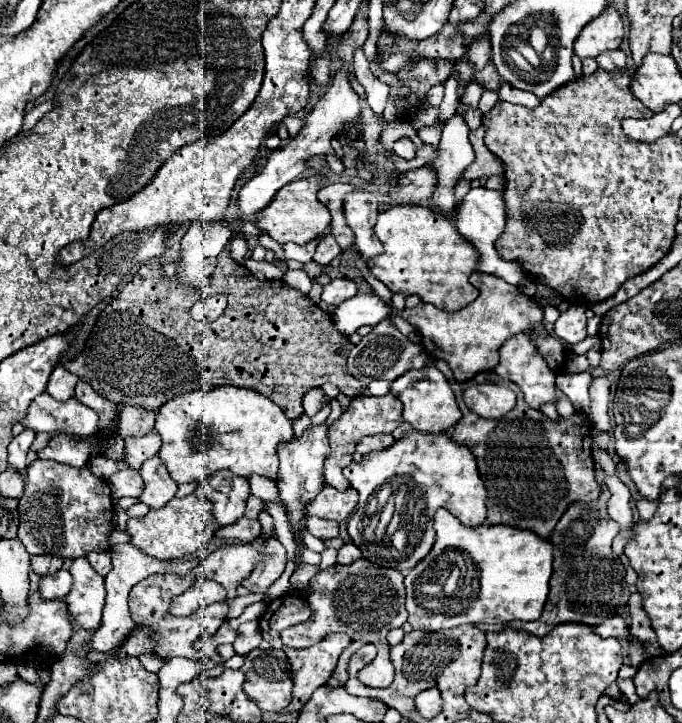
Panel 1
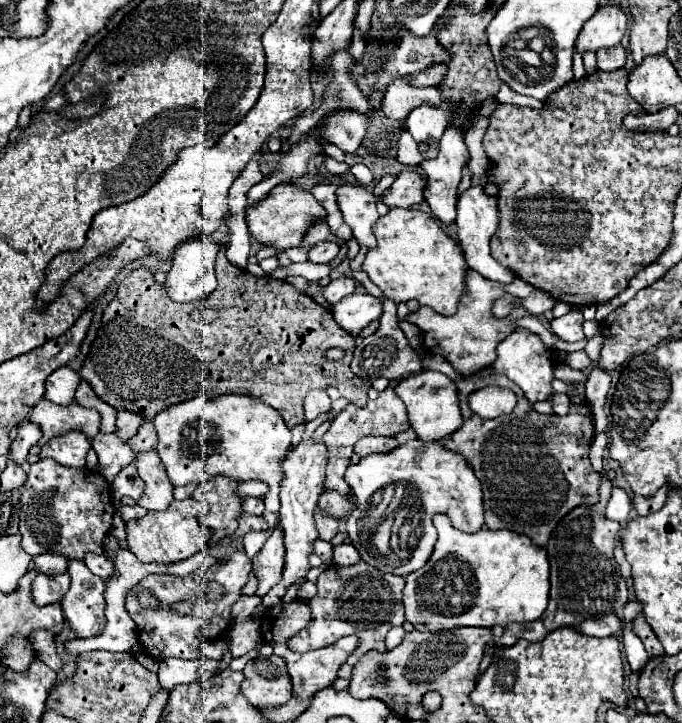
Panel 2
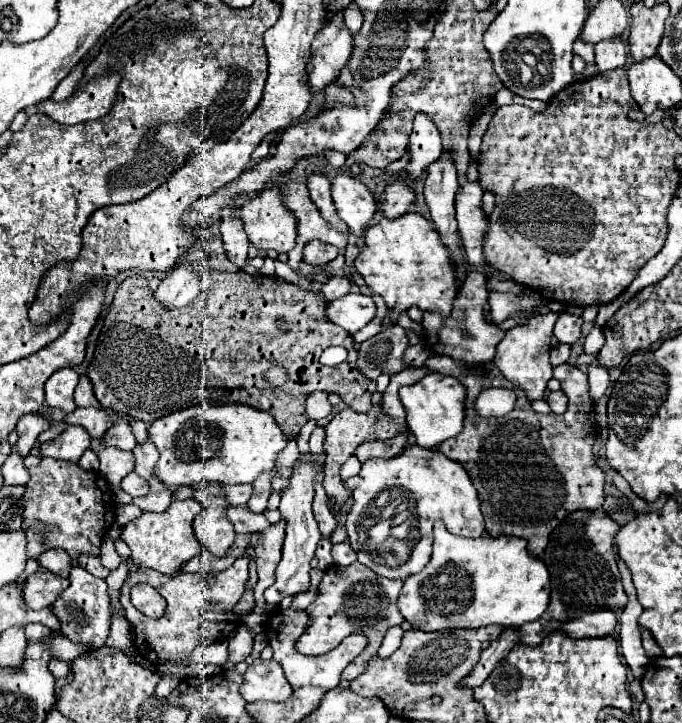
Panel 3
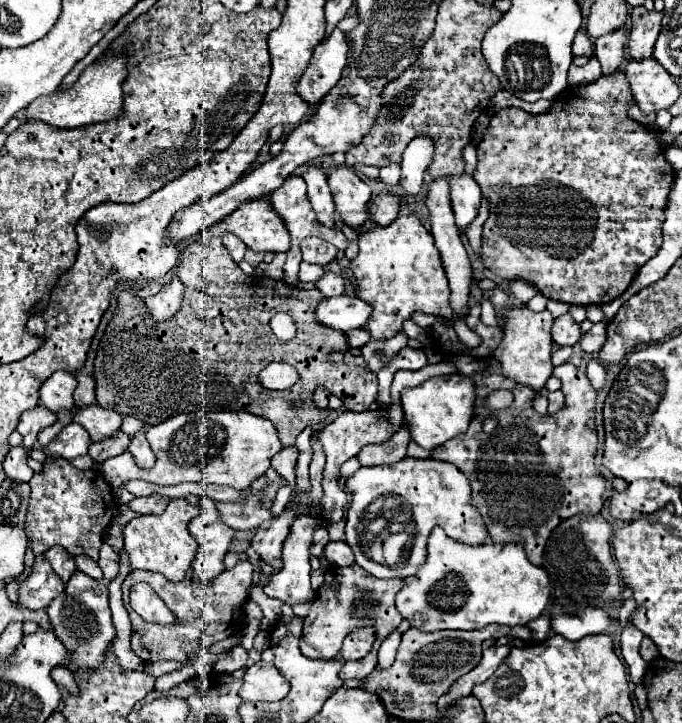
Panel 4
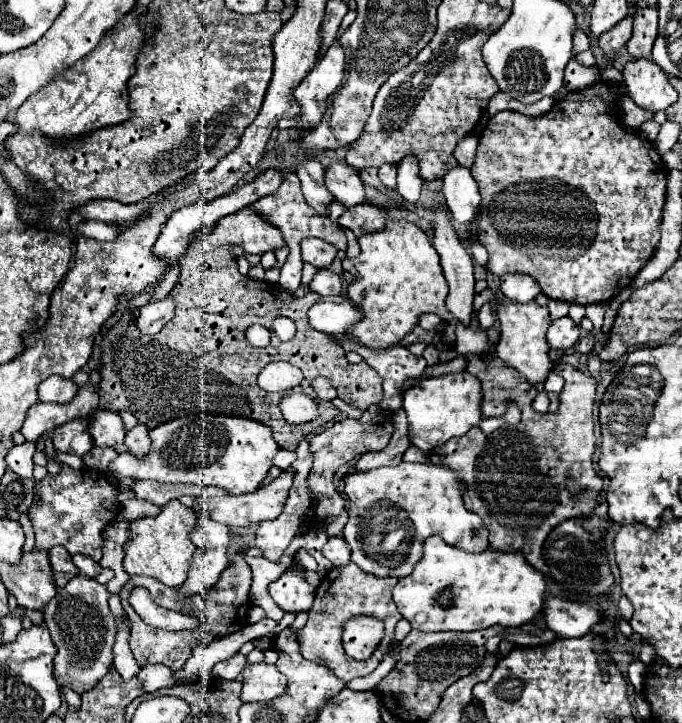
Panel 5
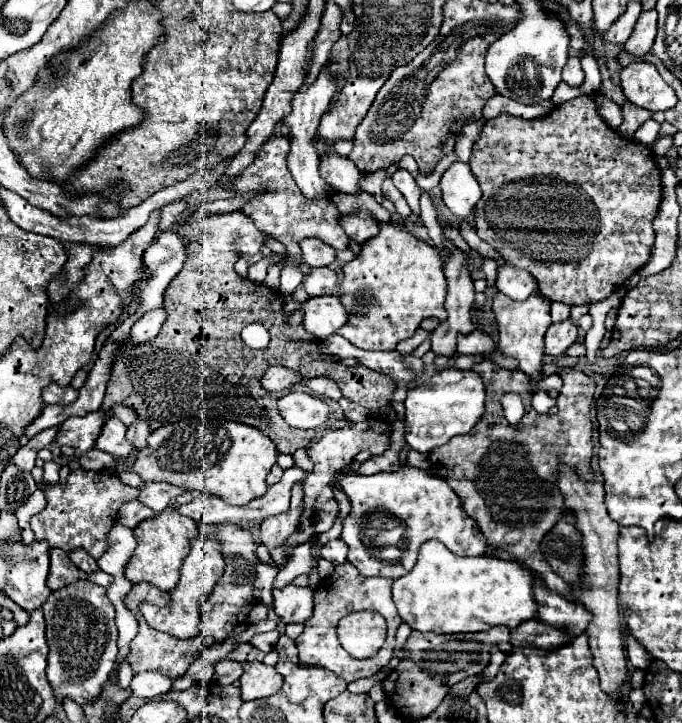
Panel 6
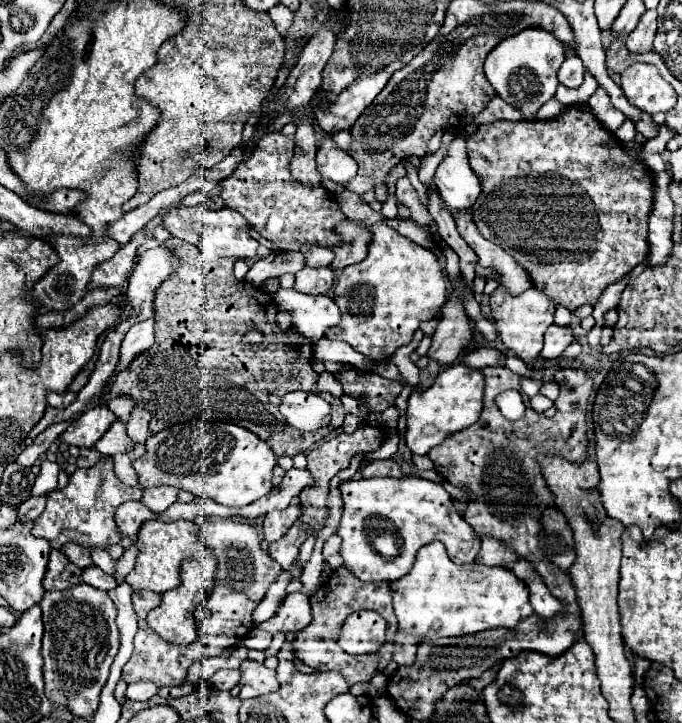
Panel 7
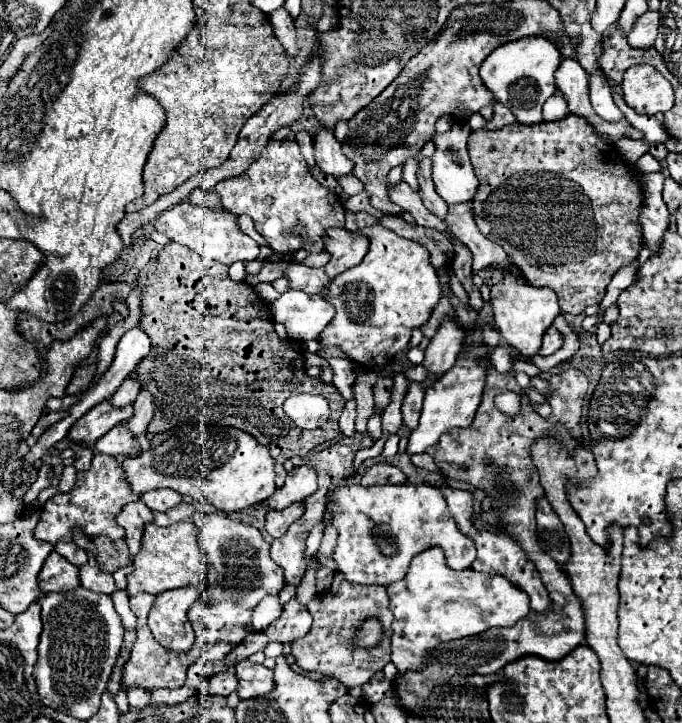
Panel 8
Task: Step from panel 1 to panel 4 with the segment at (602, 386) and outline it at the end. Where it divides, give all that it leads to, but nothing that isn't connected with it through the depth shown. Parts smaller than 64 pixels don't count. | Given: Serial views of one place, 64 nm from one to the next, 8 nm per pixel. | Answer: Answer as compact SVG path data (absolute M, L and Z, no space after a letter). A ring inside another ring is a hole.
M590 360L588 362L586 374L588 374L588 378L590 378L590 382L592 382L592 386L596 390L600 390L604 386L604 382L606 382L606 368L598 360Z

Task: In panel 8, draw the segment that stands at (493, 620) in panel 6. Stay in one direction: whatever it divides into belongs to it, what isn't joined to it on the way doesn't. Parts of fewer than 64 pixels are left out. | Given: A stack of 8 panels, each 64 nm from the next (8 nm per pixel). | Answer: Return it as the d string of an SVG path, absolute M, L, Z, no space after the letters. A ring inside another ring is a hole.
M428 548L414 556L406 576L400 582L388 586L390 610L394 614L392 622L392 662L398 668L398 674L406 670L422 670L428 664L428 654L442 642L482 634L494 626L514 626L520 618L530 612L530 600L526 592L520 592L514 584L508 584L504 576L486 576L472 568L452 572L446 566L444 552L440 548Z

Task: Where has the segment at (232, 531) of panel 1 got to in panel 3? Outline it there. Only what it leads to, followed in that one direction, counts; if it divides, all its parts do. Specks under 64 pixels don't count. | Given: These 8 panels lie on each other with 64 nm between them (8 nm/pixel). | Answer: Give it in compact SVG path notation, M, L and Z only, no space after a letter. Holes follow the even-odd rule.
M228 506L226 516L238 534L260 532L260 530L270 526L270 522L266 520L264 514L252 512L252 510L248 510L248 506Z

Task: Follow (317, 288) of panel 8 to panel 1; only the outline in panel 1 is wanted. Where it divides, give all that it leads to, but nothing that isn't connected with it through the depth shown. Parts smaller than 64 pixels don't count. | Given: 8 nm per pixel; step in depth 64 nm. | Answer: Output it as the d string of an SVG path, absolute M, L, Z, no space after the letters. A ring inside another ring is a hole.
M338 278L338 280L332 280L324 286L324 292L322 292L322 302L326 304L332 304L332 306L338 306L342 304L344 300L352 298L356 294L356 284L348 278Z

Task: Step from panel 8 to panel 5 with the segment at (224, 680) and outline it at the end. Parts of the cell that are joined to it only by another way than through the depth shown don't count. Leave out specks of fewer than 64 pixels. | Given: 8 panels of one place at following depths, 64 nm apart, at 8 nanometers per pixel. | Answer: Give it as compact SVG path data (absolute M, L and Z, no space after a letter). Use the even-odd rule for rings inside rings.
M234 654L232 658L228 658L228 660L224 660L224 662L218 662L218 664L214 666L214 672L212 672L212 674L214 674L216 678L222 678L222 680L236 680L244 666L246 666L246 656Z

